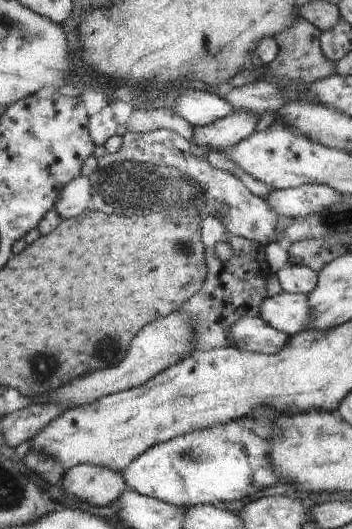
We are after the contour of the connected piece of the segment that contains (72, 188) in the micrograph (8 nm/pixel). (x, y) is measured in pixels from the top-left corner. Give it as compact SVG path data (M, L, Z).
M78 175L64 185L56 204L53 206L61 219L79 217L91 208L92 187L88 177Z

